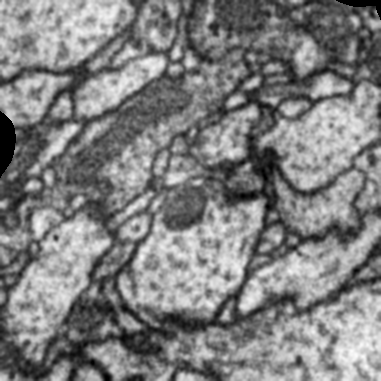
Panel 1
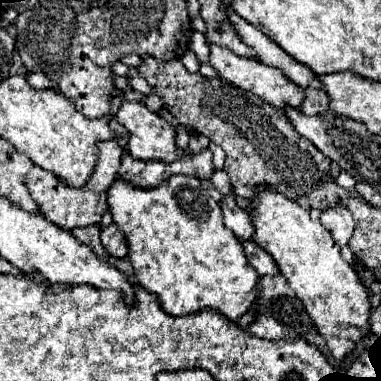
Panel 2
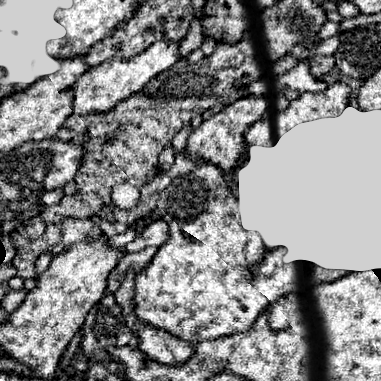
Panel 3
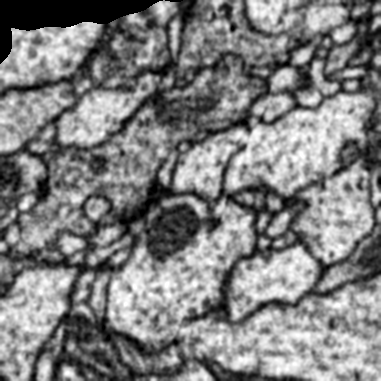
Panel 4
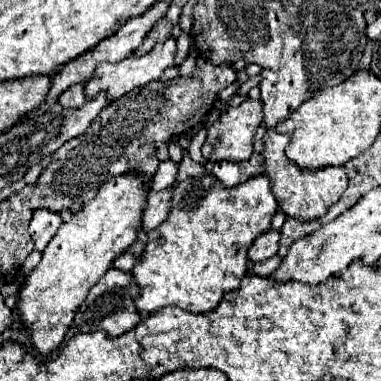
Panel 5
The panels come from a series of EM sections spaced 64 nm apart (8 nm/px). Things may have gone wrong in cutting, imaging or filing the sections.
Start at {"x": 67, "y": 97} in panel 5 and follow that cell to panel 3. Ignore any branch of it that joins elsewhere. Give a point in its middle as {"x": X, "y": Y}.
{"x": 74, "y": 127}

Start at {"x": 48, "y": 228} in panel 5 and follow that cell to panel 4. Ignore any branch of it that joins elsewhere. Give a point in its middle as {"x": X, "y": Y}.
{"x": 69, "y": 245}

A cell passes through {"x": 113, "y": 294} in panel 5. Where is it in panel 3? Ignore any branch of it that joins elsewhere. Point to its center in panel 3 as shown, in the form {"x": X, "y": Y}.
{"x": 103, "y": 328}

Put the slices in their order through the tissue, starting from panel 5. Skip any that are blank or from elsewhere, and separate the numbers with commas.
5, 2, 1, 3, 4

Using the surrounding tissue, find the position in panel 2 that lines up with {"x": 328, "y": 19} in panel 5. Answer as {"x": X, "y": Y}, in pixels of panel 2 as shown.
{"x": 52, "y": 19}

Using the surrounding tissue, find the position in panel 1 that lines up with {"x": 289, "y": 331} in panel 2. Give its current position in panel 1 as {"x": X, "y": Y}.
{"x": 91, "y": 331}

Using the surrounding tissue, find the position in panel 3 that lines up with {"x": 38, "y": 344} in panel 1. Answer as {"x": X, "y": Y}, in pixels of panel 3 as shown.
{"x": 55, "y": 351}

